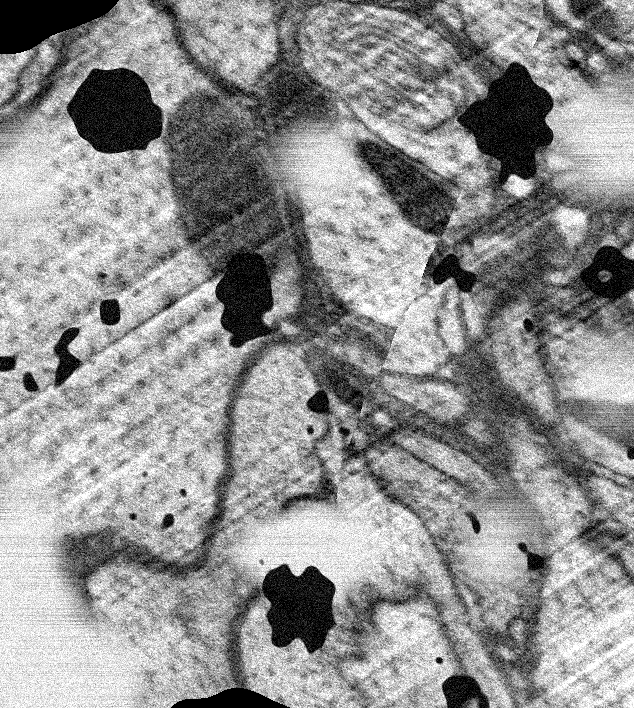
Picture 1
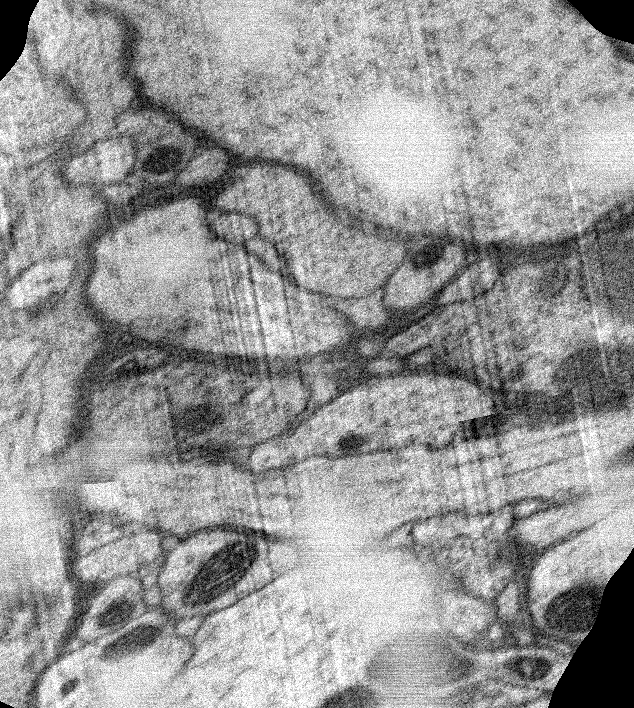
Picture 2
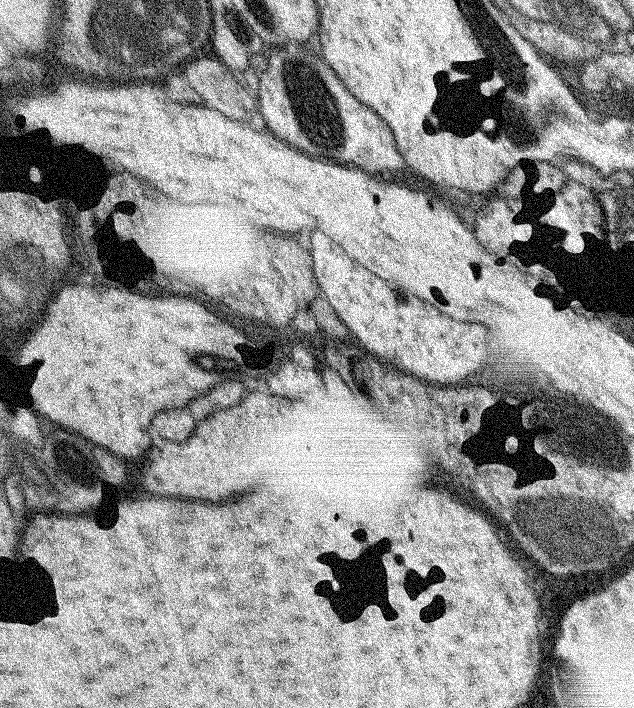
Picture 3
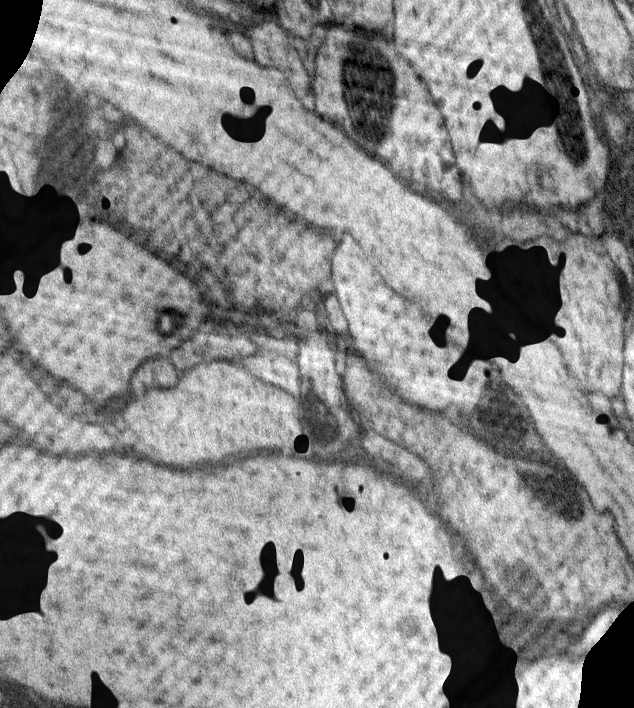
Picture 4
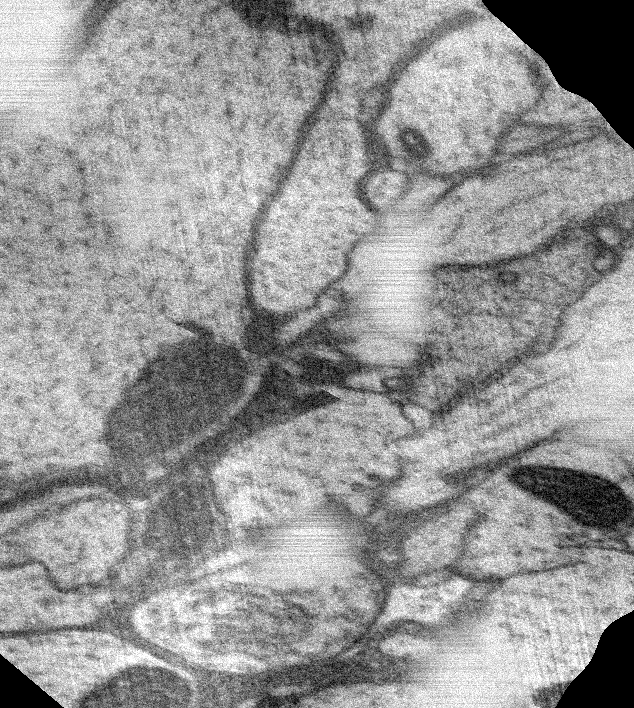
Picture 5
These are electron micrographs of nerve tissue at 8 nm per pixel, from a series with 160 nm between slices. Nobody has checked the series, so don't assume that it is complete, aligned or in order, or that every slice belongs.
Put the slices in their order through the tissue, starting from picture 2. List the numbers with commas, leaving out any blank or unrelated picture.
2, 3, 4, 5, 1

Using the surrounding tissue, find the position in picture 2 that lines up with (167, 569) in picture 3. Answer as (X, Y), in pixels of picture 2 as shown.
(284, 93)

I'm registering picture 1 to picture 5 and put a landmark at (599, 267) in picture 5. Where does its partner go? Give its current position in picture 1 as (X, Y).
(508, 607)

